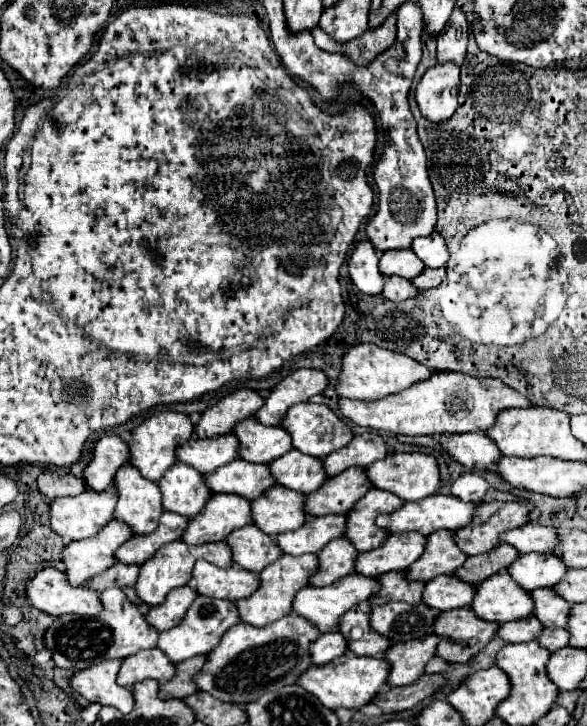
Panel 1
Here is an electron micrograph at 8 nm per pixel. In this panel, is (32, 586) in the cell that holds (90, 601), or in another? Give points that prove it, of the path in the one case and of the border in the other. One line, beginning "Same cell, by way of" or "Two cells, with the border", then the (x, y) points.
Same cell, by way of (87, 597), (56, 601)

